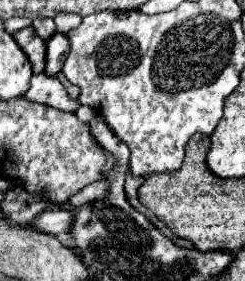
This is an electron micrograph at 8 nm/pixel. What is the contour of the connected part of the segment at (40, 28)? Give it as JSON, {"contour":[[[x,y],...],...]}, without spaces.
{"contour":[[[37,17],[37,19],[33,19],[33,29],[35,29],[35,33],[43,41],[47,41],[49,37],[55,35],[55,21],[53,19],[41,19],[41,17]]]}

